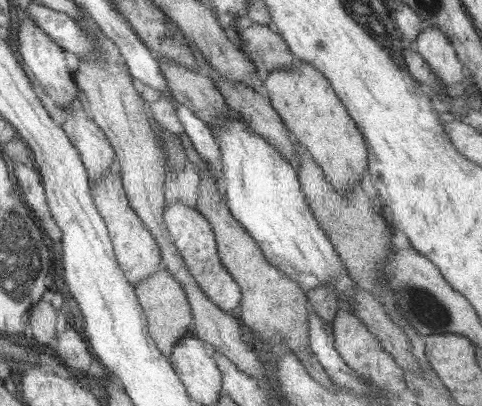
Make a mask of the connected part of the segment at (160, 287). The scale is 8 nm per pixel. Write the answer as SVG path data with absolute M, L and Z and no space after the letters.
M161 268L157 274L153 274L151 278L143 280L137 286L137 296L151 322L151 336L157 340L161 352L167 358L171 358L177 344L197 330L197 324L193 318L193 306L189 302L189 294L185 292L185 286L167 268Z

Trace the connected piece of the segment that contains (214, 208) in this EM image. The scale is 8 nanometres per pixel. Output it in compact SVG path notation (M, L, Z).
M183 132L179 134L181 146L185 150L187 160L193 164L197 176L199 176L199 200L197 210L213 224L213 230L217 232L217 248L221 264L227 268L227 272L233 276L233 280L239 284L243 298L241 298L241 312L239 320L249 326L253 332L257 332L257 338L261 338L265 344L269 344L269 338L275 330L281 330L281 344L285 344L297 360L305 366L305 370L311 374L311 378L321 384L323 388L333 388L331 378L325 374L325 368L319 364L317 356L313 354L309 346L309 306L307 306L307 294L279 268L269 264L269 260L263 256L263 250L257 246L257 242L249 236L249 232L233 218L229 212L227 200L223 198L221 184L217 184L217 176L211 174L209 166L205 164L205 158L195 150L189 136Z

